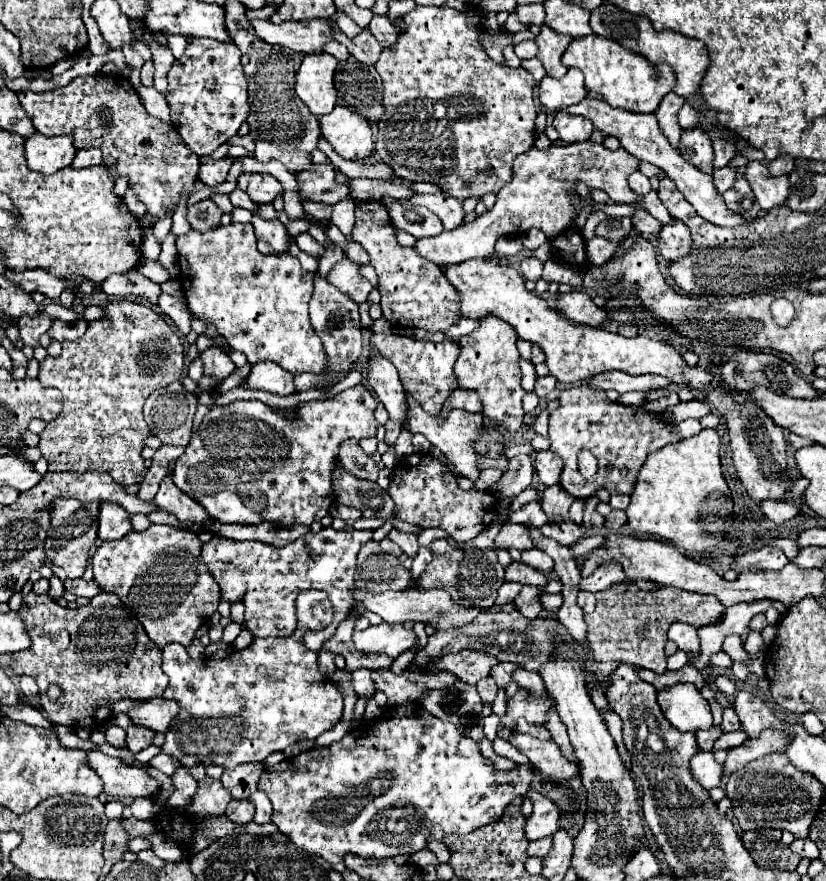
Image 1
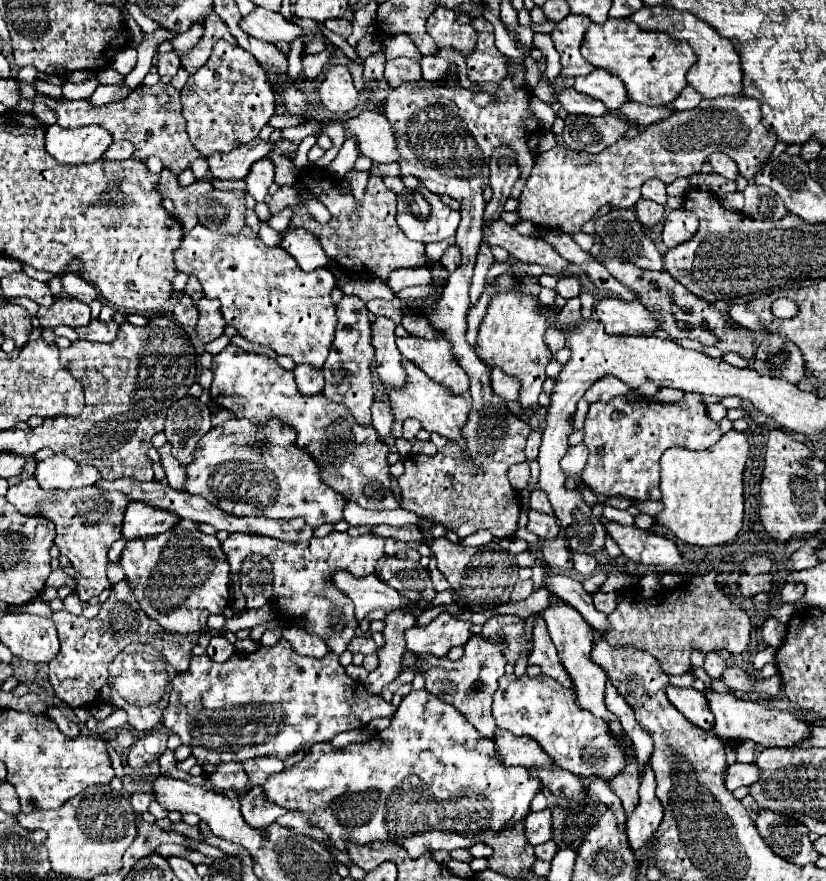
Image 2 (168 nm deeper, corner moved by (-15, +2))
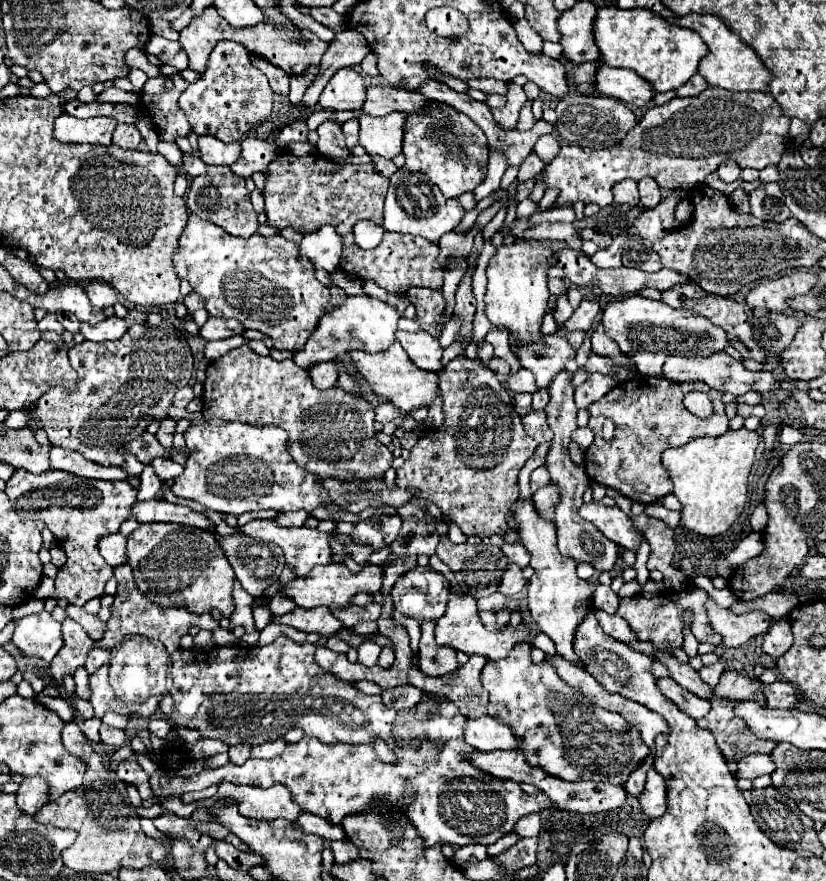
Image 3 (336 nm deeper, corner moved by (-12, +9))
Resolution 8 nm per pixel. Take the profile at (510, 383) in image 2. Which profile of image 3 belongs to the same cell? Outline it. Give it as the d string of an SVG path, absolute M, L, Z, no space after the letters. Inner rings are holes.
M518 369L516 373L508 373L506 375L506 387L514 393L534 393L538 391L532 373L528 373L528 369Z

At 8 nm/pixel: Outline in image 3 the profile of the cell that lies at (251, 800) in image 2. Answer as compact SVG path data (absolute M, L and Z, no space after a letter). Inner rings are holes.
M222 785L224 795L230 795L238 801L240 815L248 819L278 819L284 817L294 821L302 809L292 801L292 795L284 785L272 785L272 789L256 789L244 785Z

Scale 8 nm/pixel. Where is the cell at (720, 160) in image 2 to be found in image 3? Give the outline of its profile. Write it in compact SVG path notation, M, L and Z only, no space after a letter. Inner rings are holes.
M728 159L728 161L724 161L724 163L718 167L718 175L720 175L722 181L732 183L732 181L736 181L736 179L740 177L740 167L736 165L736 161Z

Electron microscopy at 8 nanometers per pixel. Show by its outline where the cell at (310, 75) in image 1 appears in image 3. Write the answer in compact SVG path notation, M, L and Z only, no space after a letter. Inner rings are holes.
M338 69L332 79L326 83L320 105L328 111L346 111L346 109L360 109L366 95L366 81L362 73L356 69Z

